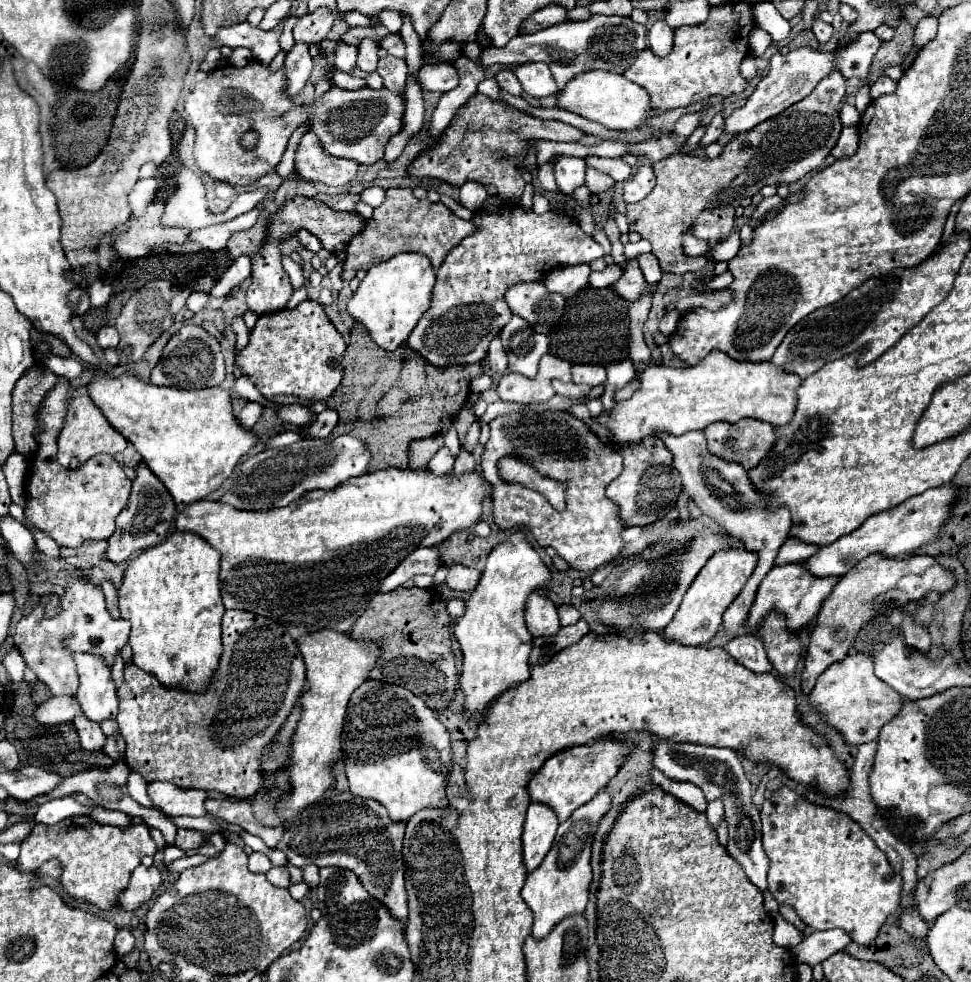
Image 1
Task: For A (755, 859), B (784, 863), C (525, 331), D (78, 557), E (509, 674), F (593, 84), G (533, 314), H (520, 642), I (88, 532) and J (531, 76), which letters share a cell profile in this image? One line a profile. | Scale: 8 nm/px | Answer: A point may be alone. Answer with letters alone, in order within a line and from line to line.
A
B
C
D
E H
F
G
I
J

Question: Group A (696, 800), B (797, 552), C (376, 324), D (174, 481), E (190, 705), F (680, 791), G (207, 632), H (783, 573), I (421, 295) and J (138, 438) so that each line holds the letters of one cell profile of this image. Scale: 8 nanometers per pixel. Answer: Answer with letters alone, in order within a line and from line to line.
A F
B
C I
D J
E
G
H

